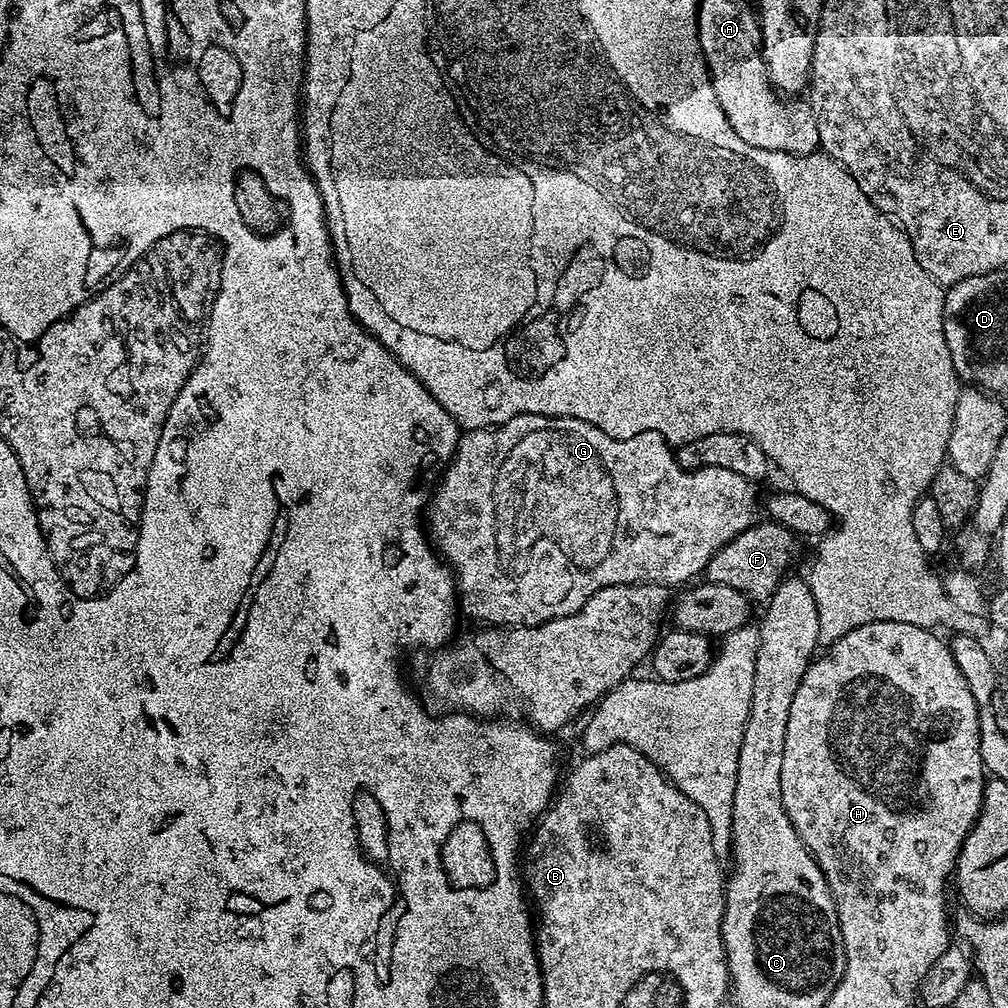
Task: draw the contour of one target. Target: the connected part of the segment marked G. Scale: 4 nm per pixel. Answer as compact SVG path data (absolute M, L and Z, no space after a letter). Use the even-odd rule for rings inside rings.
M518 414L510 422L498 424L494 428L469 428L461 435L456 452L443 469L444 477L436 488L436 497L431 497L430 536L456 578L459 609L472 620L484 620L488 626L535 626L548 620L557 620L563 616L582 610L582 606L598 590L606 586L619 584L672 584L687 585L691 576L707 569L710 558L722 550L728 542L738 538L757 523L756 488L751 480L734 474L734 470L688 467L676 461L673 445L662 434L643 432L634 434L634 438L619 440L610 438L598 426L582 422L569 416L543 416L542 414Z

